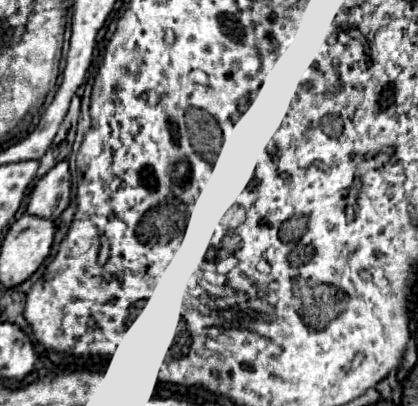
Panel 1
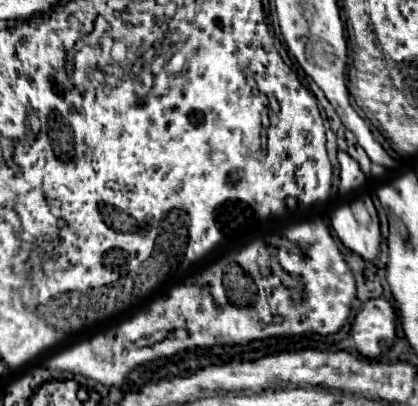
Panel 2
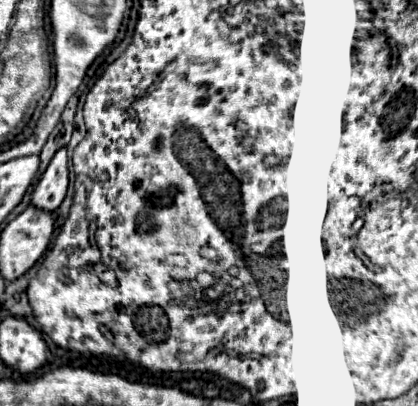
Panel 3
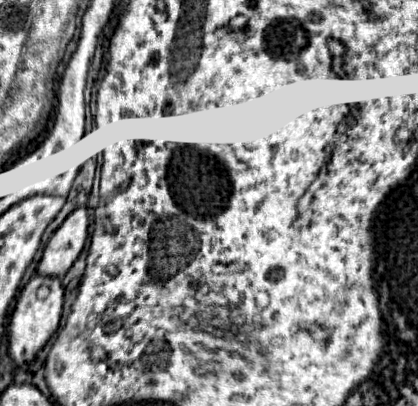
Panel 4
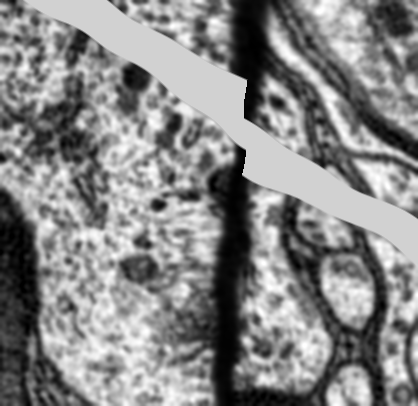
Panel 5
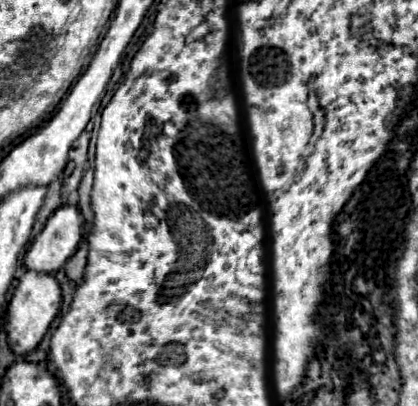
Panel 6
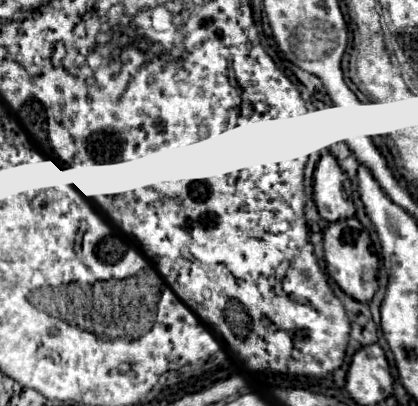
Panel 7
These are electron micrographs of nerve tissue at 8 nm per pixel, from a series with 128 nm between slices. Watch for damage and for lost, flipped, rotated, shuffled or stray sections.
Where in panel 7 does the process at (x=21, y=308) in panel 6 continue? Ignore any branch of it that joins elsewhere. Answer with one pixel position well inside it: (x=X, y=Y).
(x=347, y=250)

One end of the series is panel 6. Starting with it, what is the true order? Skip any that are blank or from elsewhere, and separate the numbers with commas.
6, 4, 5, 1, 3, 2, 7

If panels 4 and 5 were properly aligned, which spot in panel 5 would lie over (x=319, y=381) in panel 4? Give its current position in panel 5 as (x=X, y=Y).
(x=129, y=378)

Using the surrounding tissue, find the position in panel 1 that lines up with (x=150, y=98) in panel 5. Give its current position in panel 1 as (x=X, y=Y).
(x=263, y=69)

